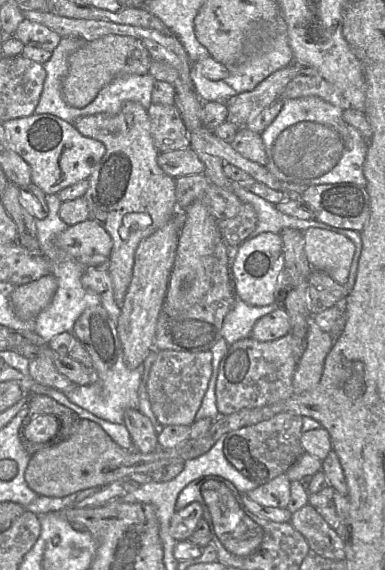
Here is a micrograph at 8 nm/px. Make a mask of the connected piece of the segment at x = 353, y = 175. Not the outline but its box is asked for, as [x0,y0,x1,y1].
[261,96,368,187]

